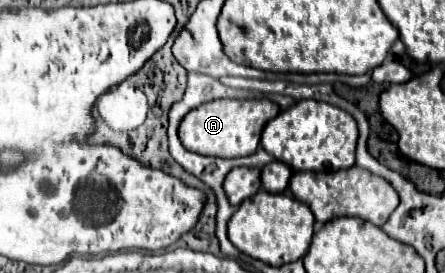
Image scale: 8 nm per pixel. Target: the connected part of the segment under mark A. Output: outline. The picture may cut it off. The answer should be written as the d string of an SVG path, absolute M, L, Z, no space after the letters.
M212 100L194 108L180 122L178 136L186 150L204 154L204 156L220 156L220 158L238 158L250 156L260 146L260 134L264 126L276 118L280 112L278 104L272 100Z

